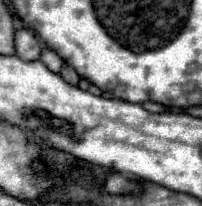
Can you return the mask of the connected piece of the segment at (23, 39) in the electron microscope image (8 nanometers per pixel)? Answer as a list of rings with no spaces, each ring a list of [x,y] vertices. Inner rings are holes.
[[[22,29],[16,33],[16,55],[20,59],[36,61],[36,59],[40,59],[40,53],[42,53],[42,45],[28,29]]]

